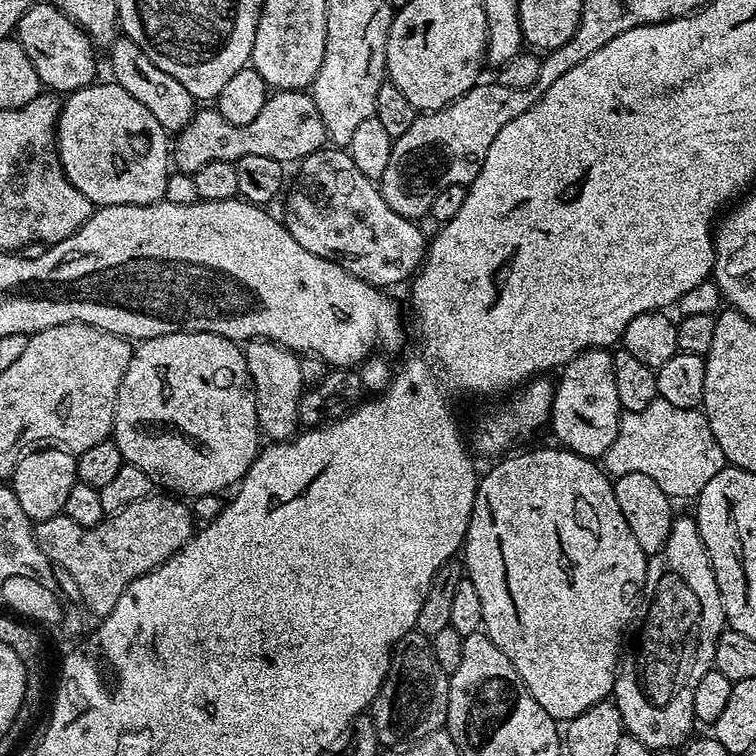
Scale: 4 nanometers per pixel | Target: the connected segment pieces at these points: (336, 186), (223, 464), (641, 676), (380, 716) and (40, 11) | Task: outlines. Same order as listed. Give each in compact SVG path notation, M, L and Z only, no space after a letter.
M340 146L319 148L299 161L297 168L296 181L291 181L283 197L282 223L302 250L342 266L354 278L381 290L415 277L426 255L421 225L390 210L377 181L366 178L354 166L347 150Z
M175 332L139 341L132 349L130 366L126 366L122 386L118 386L116 421L112 423L112 430L118 450L124 455L125 461L138 466L138 470L146 470L146 474L150 474L152 481L159 487L161 484L164 487L161 489L169 493L179 494L184 498L195 498L202 494L220 494L225 491L223 488L231 489L239 485L262 447L262 433L256 413L256 393L252 390L252 379L248 377L248 367L244 361L241 345L235 340L228 340L225 336L213 332Z
M677 515L672 521L666 546L651 553L646 570L642 611L638 623L631 629L623 645L618 661L614 703L620 711L627 735L638 738L638 742L653 750L679 749L693 735L692 727L698 724L694 714L694 689L698 686L698 678L714 667L716 637L725 628L722 598L708 551L698 534L698 526L691 515Z
M413 630L394 645L386 678L370 705L370 715L381 745L414 744L447 725L448 677L449 673L444 672L434 658L429 637Z
M46 2L33 3L16 23L14 36L20 41L22 50L26 50L34 70L38 70L38 78L45 89L56 94L67 94L77 92L97 79L97 49L92 39L69 16L62 14L62 10Z

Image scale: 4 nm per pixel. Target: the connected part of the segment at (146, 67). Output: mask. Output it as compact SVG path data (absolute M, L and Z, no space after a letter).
M123 34L117 35L107 52L108 60L112 63L111 79L120 84L122 90L130 94L130 98L138 98L138 102L142 102L142 106L146 106L146 110L150 110L150 114L158 118L165 132L179 134L192 121L198 111L198 104L190 94L190 90L186 90L186 86L182 86L178 78L170 78L166 70L158 70L158 66L154 66L154 62L146 58L143 50L130 37Z

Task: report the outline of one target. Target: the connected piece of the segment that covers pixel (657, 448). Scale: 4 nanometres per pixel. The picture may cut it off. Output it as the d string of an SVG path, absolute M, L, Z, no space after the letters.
M657 398L641 412L624 412L620 418L618 434L614 444L606 450L602 457L602 464L613 477L622 474L647 474L662 486L662 490L673 498L689 496L695 498L702 490L706 490L710 478L726 467L722 454L722 446L718 446L718 438L714 438L714 430L710 430L710 422L704 417L700 408L683 408L670 406L670 402Z

